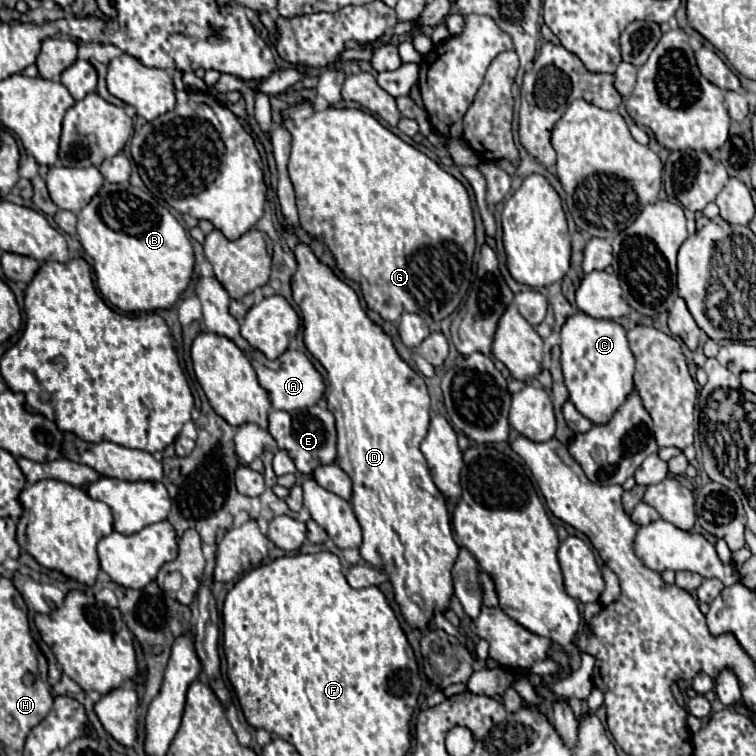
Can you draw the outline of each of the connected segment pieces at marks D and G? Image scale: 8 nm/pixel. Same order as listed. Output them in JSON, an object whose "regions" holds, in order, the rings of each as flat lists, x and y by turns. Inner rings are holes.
{"regions":[[[298,244,296,246,296,260,298,260,298,272,294,274,292,278,292,292,294,292,294,302,298,304,300,312,302,312,302,328,304,328,304,344,308,348,308,352,324,366,326,370,326,378,328,378,328,386,330,386,330,394,326,396,328,400,328,410,334,414,336,418,336,430,338,430,338,460,336,464,350,476,352,480,352,508,354,508,354,514,362,526,362,532,364,532,364,542,360,546,360,556,364,562,368,562,370,566,374,568,382,568,388,576,390,576,390,582,394,586,394,596,396,596,396,602,400,606,400,612,404,616,404,620,408,622,410,628,414,630,426,630,430,624,432,624,432,618,434,618,434,612,446,612,450,608,450,598,454,596,454,580,452,580,452,566,456,562,456,556,458,556,458,546,454,542,454,536,452,536,452,526,450,526,450,512,448,512,448,506,446,506,446,498,444,494,436,488,434,480,432,480,432,474,430,474,430,468,426,464,426,458,424,454,420,452,420,442,424,440,426,432,428,432,428,424,430,424,430,396,428,396,428,388,424,384,424,380,398,356,392,340,366,316,366,312,362,310,360,302,358,302,358,296,356,292,342,280,338,280,334,276,334,272,330,268,326,268,324,264,320,264,320,260,312,254,312,250,306,246,306,244],[410,594,420,594,422,600,424,600,424,610,418,608,412,600,410,600]],[[302,100,302,102,282,110,282,126,292,136,288,174,290,174,294,192,296,192,296,206,298,206,298,214,300,214,300,224,312,238,320,238,326,244,326,248,336,258,336,268,348,280,354,280,360,284,366,306,370,310,378,312,388,322,396,322,404,312,414,312,414,314,420,314,422,318,432,318,434,322,440,322,442,318,450,316,458,308,462,298,466,296,470,280,472,280,472,256,474,256,476,240,474,240,472,208,470,208,470,198,468,198,466,188,452,174,448,174,434,160,430,160,426,154,422,154,420,150,406,144,404,140,400,140,390,130,386,130,372,114,362,112,358,108,334,108,334,106,330,106,322,112,316,112,314,104,310,100]]]}

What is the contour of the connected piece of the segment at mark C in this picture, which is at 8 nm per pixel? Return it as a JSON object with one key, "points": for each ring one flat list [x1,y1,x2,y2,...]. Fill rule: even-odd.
{"points":[[578,312,566,320,560,336,562,372,564,384,570,392,570,402,592,424,608,424,634,390,634,356,624,328,612,320,596,320,584,312]]}

